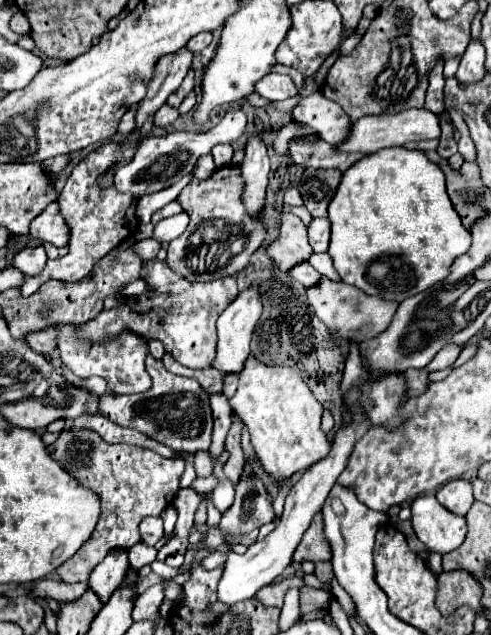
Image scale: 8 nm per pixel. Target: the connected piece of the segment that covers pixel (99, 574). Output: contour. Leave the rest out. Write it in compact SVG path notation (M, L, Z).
M110 551L110 555L106 555L106 559L98 563L98 567L94 567L94 571L90 573L88 585L102 599L102 603L108 601L108 597L116 587L120 587L120 583L124 581L126 569L128 569L126 551Z

